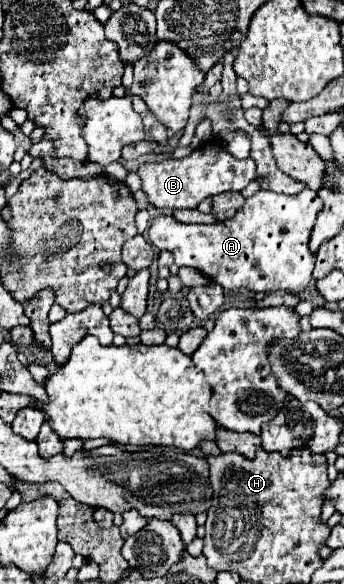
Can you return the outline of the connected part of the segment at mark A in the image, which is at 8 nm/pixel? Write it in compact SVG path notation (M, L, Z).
M304 189L298 195L278 195L272 191L258 191L254 197L246 199L244 207L226 221L218 221L214 225L184 225L178 223L174 217L160 215L152 221L148 239L154 247L160 251L170 251L174 255L174 261L178 267L192 267L204 273L206 277L214 279L218 285L224 289L250 289L250 291L260 291L260 293L272 293L272 291L292 291L300 293L308 287L312 279L312 269L314 269L314 255L308 249L308 239L310 239L310 229L314 227L316 215L322 209L320 197Z

